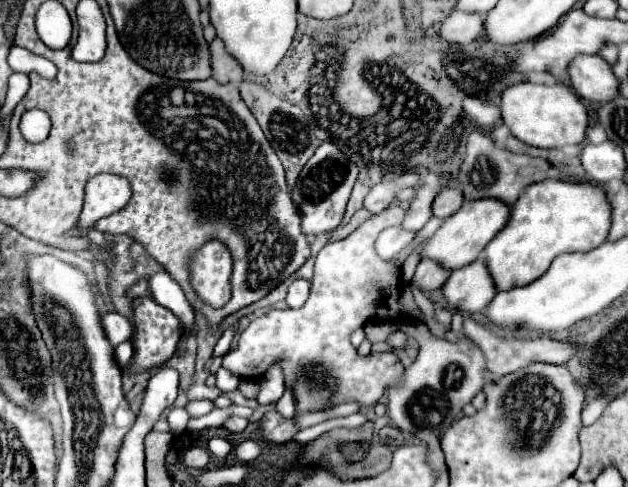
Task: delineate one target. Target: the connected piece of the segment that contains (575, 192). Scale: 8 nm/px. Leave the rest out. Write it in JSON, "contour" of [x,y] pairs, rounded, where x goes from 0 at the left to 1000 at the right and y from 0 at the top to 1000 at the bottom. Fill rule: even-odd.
{"contour":[[[866,368],[844,380],[822,421],[809,462],[771,511],[774,544],[796,598],[834,589],[863,569],[876,540],[898,520],[936,515],[959,503],[975,462],[975,425],[955,380],[939,372],[908,376],[892,368]]]}

